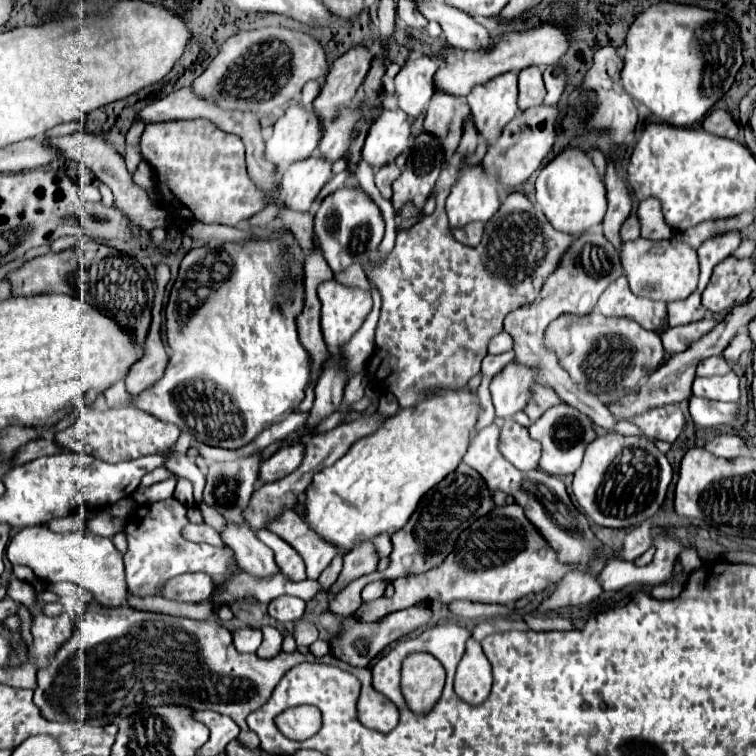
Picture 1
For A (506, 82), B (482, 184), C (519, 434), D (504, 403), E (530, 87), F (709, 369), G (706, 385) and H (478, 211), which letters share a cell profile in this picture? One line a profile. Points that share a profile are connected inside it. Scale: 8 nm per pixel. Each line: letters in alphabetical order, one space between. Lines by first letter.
A
B H
C
D
E
F
G

